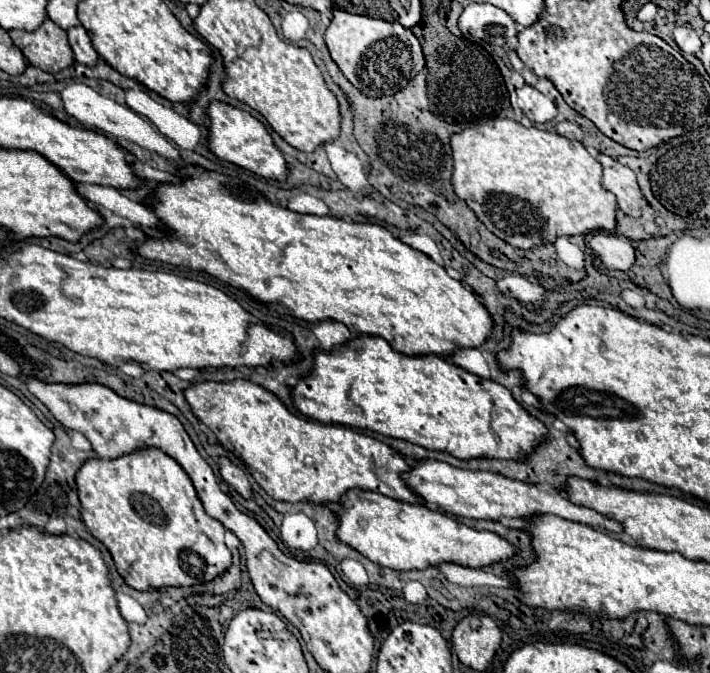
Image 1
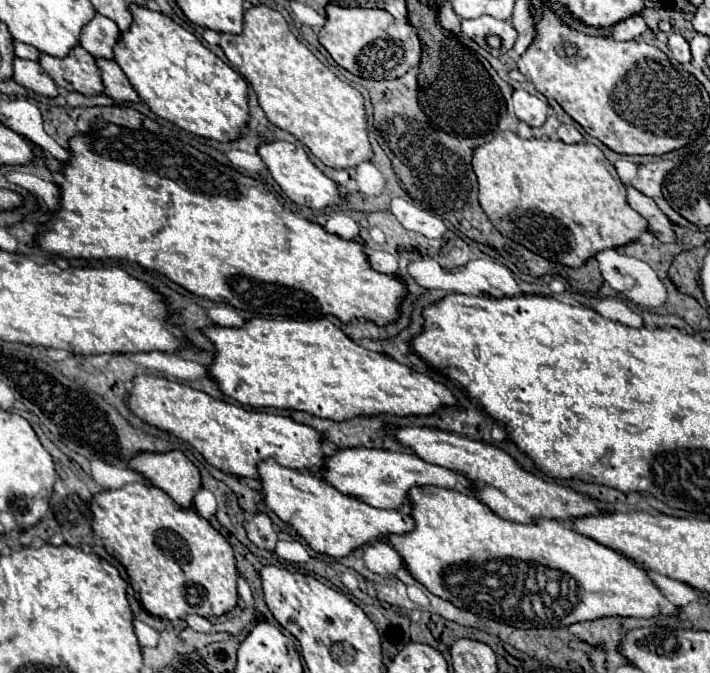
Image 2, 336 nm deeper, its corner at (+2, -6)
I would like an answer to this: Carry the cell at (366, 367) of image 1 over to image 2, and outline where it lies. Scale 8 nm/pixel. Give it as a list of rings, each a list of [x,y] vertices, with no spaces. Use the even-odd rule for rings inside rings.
[[[250,319],[240,329],[210,327],[204,331],[216,345],[216,359],[210,367],[210,375],[218,381],[220,389],[242,405],[274,407],[274,409],[298,409],[322,419],[348,421],[354,417],[372,417],[390,413],[398,417],[408,415],[432,415],[440,407],[458,405],[454,393],[428,375],[422,375],[384,353],[364,349],[354,339],[344,335],[328,319],[318,321],[270,321]]]

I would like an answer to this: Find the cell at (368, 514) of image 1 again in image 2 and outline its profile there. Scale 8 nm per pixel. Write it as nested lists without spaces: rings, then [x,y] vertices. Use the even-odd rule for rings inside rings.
[[[274,459],[258,465],[264,503],[286,523],[290,523],[316,553],[330,557],[348,557],[354,549],[392,535],[410,533],[416,523],[410,515],[394,509],[376,509],[360,499],[340,493],[336,487],[312,473],[298,473],[278,465]]]

